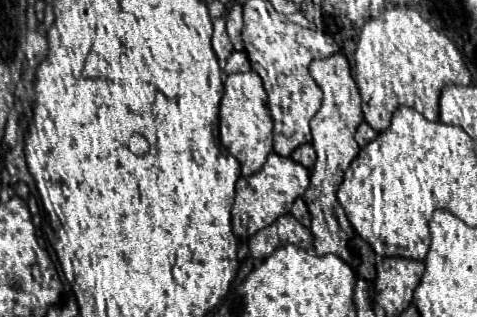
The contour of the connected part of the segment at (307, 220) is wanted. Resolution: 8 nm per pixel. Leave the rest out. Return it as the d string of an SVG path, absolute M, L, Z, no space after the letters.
M297 198L295 200L295 204L293 204L293 208L291 208L291 214L303 224L303 226L311 226L311 214L309 214L309 210L307 210L307 206L305 206L305 202L301 200L301 198Z

